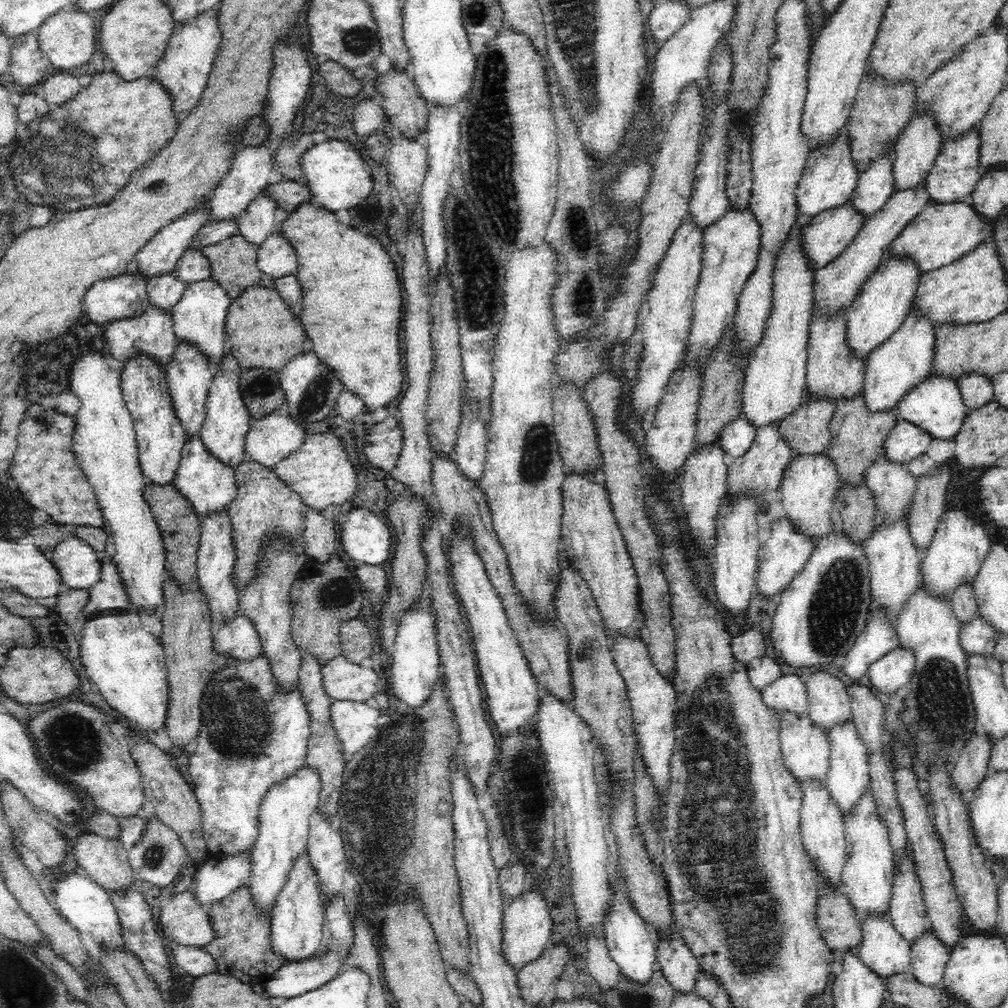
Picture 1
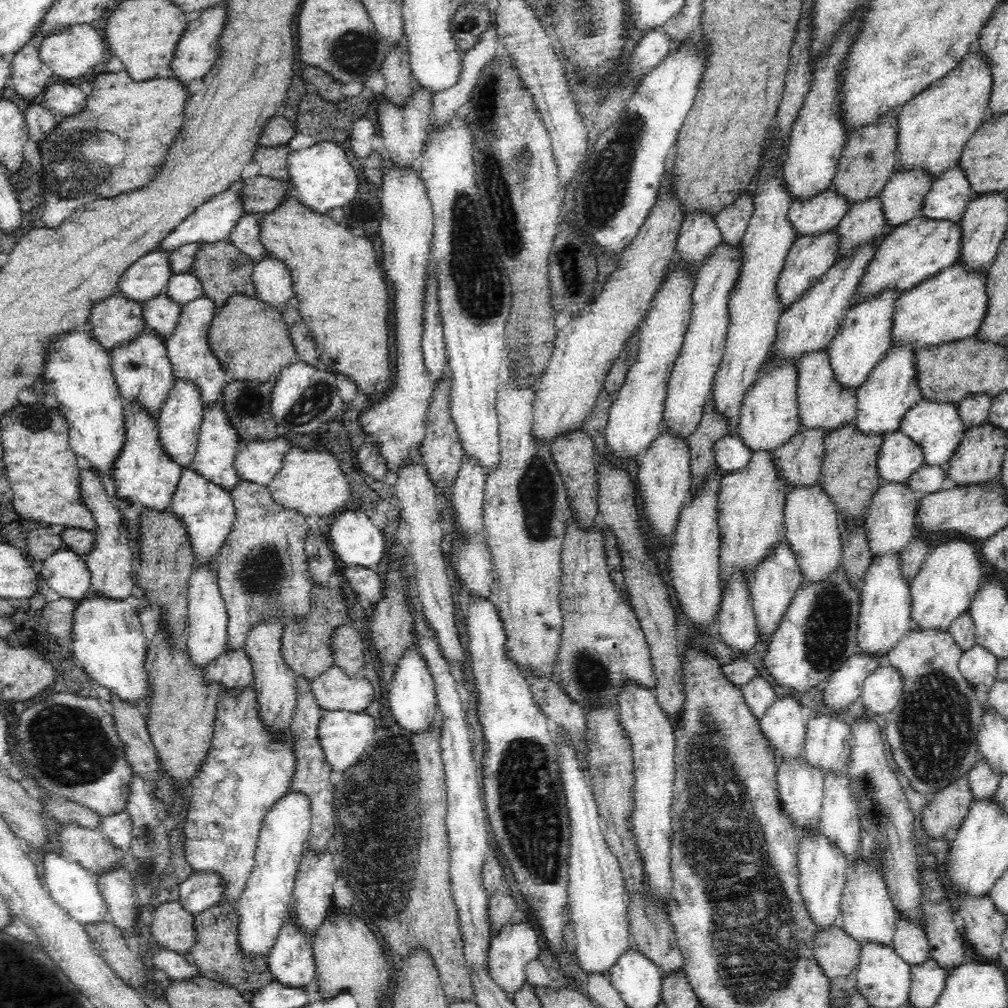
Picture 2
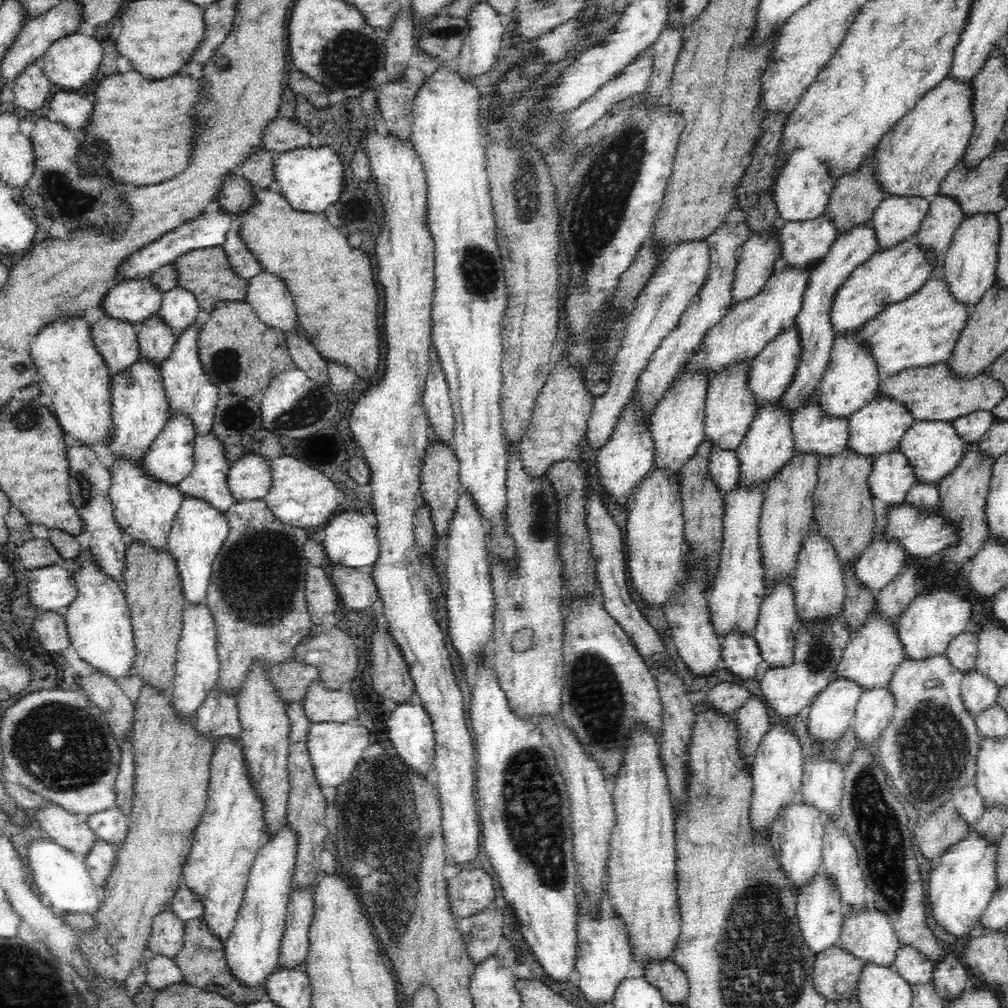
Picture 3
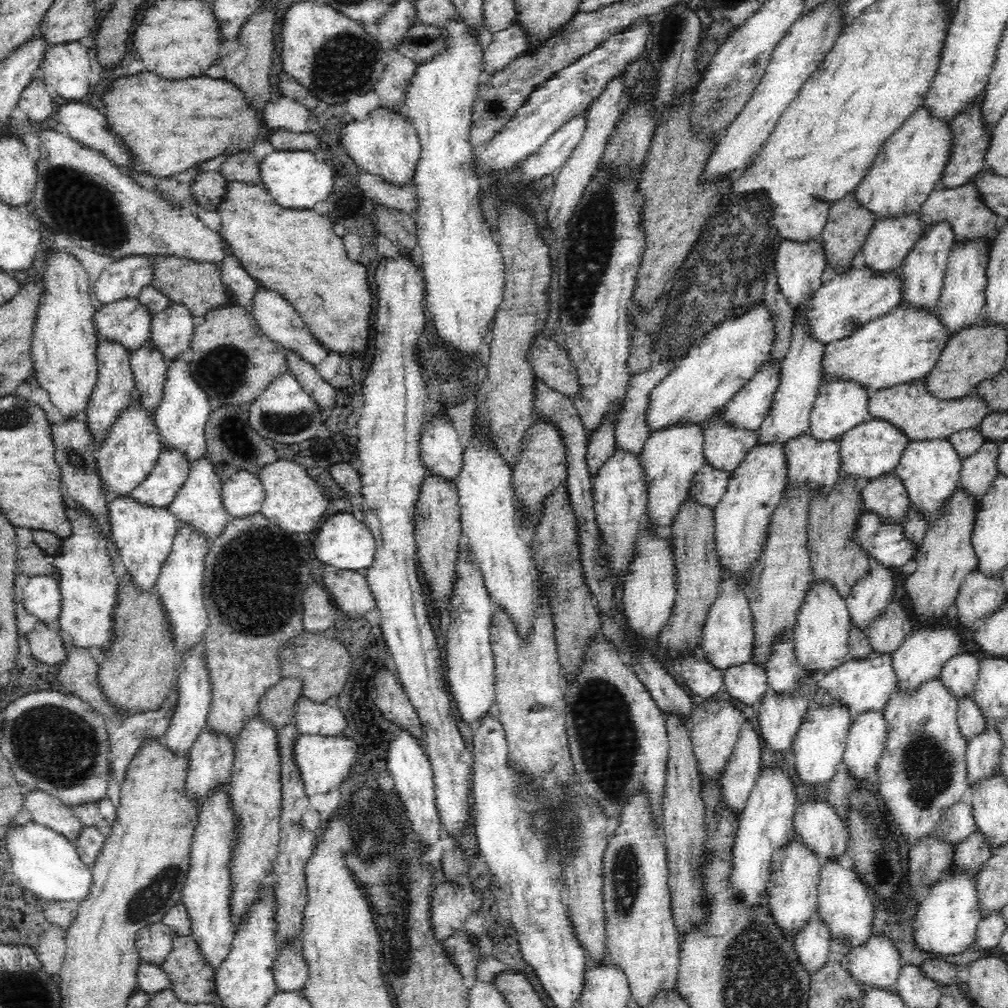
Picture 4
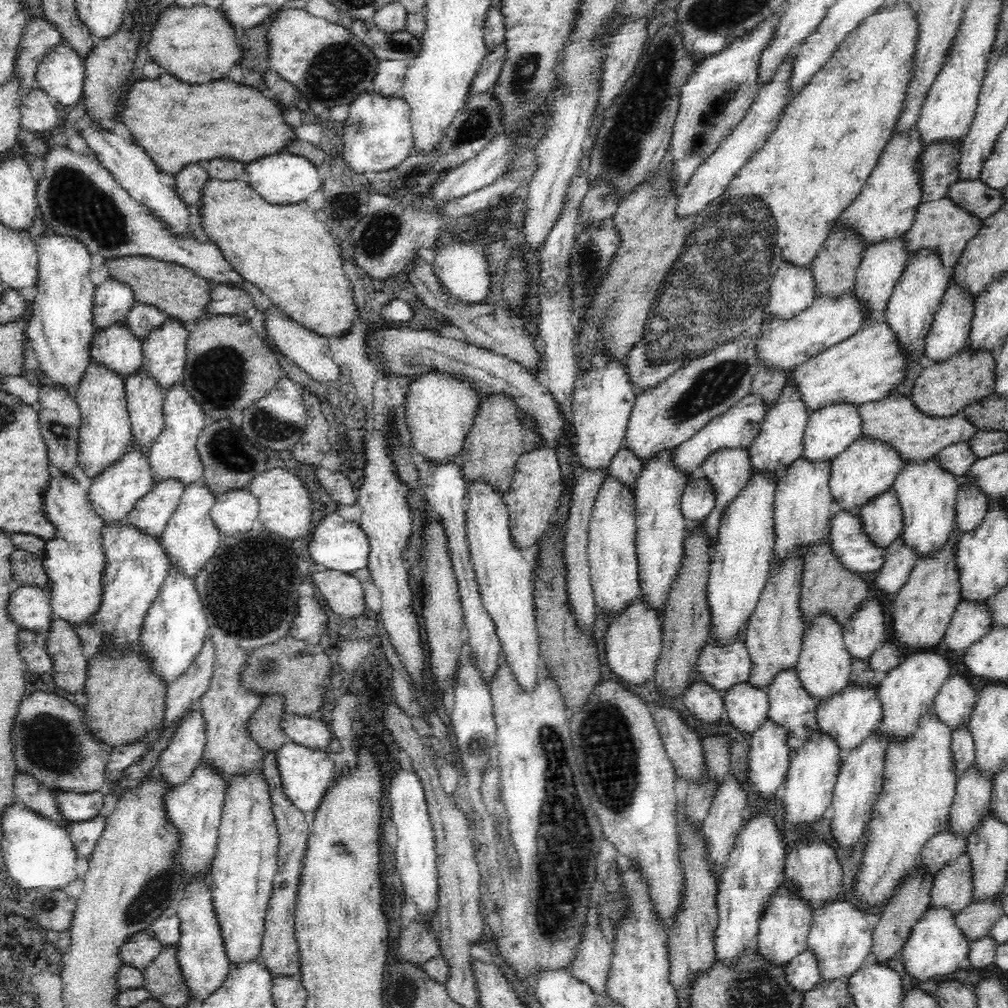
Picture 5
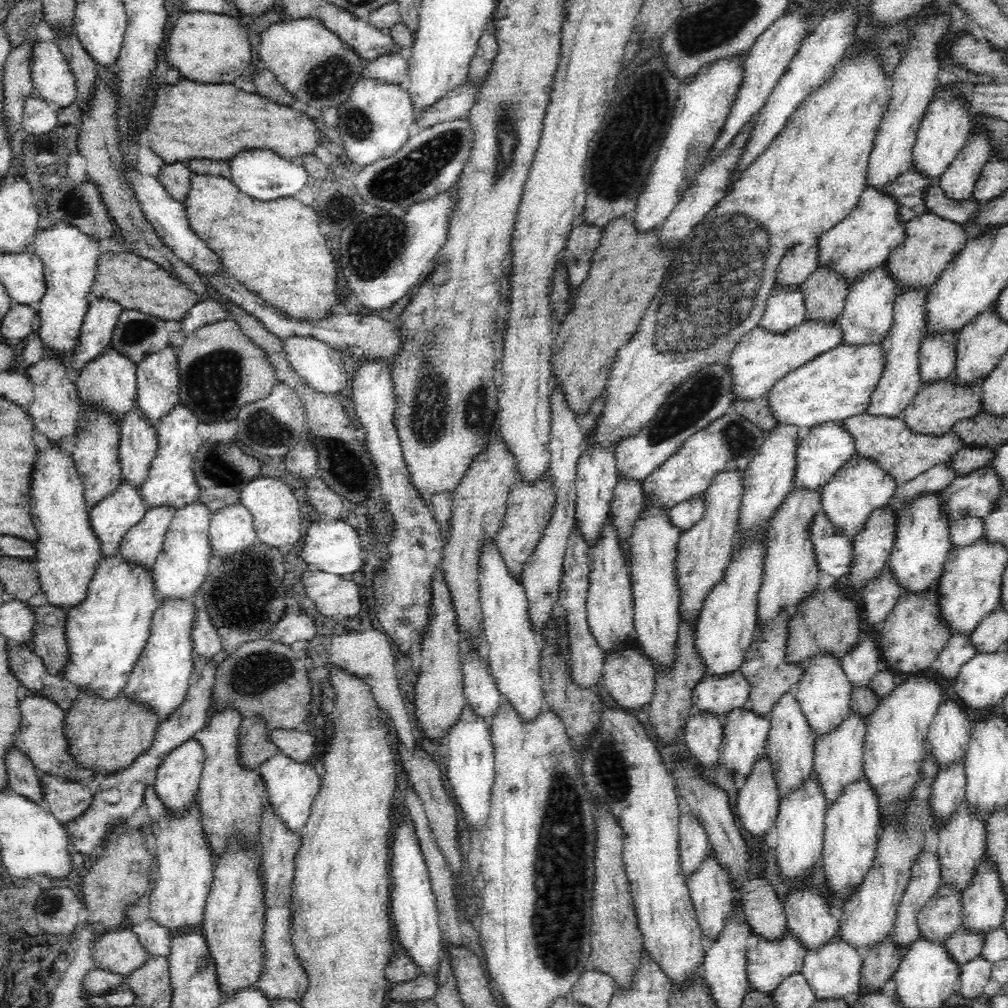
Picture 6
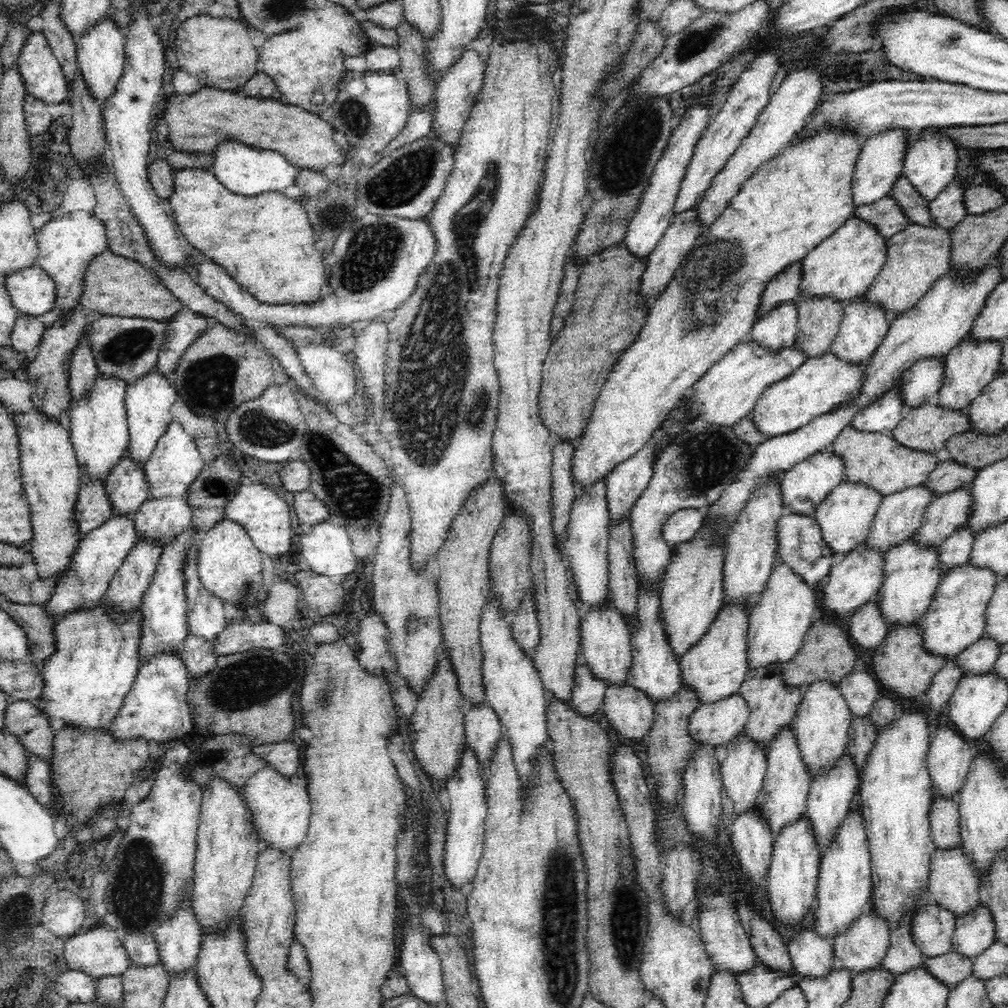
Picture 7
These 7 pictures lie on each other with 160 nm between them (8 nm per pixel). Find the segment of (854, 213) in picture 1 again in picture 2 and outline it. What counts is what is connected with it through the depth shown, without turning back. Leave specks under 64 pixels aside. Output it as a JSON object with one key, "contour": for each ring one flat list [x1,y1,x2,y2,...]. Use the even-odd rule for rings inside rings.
{"contour":[[838,226,829,228,823,233,798,235,794,244,790,247,786,257,786,265,781,272,778,282,778,293,787,309,790,305,796,303,800,296,804,294,809,287,812,287,822,274,830,270,834,263,840,257,840,233]]}

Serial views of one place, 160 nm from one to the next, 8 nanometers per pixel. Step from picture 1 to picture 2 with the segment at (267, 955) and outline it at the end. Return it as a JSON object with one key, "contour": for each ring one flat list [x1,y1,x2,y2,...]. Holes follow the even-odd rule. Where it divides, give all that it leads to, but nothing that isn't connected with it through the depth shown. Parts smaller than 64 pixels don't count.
{"contour":[[220,902,194,915,198,940,185,953,189,963,198,965,200,976,235,986,241,993,245,990,256,992,261,986,272,981,272,971,268,967,267,955,244,953,240,949,240,915,237,902]]}

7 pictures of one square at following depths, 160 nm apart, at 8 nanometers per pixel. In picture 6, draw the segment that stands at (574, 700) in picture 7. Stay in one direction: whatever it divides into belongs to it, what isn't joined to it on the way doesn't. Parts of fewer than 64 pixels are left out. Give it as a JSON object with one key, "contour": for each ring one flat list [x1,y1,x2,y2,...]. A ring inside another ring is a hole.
{"contour":[[574,521,572,532,568,537,563,563,559,599,554,604,551,613,565,618,567,625,568,655,571,658,572,677,582,686,591,687,602,684,604,650,598,645,598,639,588,625,587,594,589,574,591,571,588,541,582,534,580,525]]}

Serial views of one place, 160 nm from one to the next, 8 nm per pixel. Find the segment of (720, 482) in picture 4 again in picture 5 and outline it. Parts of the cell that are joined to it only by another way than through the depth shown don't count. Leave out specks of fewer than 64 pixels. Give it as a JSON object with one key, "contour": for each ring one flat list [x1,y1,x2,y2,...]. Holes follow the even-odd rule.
{"contour":[[701,473,692,478,684,489,682,496,682,513,691,521,706,518,716,506,716,491,714,485]]}

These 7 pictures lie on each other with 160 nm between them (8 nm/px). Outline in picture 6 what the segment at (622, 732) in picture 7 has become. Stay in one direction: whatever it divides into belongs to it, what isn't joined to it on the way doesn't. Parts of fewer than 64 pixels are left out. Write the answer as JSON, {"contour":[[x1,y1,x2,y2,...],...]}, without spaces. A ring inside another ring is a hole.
{"contour":[[635,637,617,643,604,653,602,686,618,705,630,710,647,709,655,687,656,668,644,647,636,643]]}

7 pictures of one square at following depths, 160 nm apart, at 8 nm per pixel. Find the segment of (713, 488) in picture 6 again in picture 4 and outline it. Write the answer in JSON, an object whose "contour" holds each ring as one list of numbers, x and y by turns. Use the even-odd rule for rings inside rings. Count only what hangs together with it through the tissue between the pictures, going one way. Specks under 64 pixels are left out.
{"contour":[[725,406,714,410,702,423,705,430,703,453,705,462,730,471,731,476,741,458,758,441,758,429,732,424,724,416]]}

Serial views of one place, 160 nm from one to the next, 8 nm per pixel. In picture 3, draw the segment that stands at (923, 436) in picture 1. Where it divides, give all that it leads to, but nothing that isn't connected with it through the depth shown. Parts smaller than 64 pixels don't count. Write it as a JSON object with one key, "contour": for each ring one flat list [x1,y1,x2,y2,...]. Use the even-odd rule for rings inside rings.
{"contour":[[898,446,875,458,868,487,874,498,888,505,899,505,905,502,906,493,915,482,914,465]]}

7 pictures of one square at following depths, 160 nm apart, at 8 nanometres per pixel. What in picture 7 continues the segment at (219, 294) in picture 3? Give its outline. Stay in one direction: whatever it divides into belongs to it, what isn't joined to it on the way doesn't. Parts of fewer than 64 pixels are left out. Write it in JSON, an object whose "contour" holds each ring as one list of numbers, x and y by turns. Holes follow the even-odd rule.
{"contour":[[110,250,99,254,88,268,86,289,79,305,102,315,151,318,169,322,185,305,147,267]]}

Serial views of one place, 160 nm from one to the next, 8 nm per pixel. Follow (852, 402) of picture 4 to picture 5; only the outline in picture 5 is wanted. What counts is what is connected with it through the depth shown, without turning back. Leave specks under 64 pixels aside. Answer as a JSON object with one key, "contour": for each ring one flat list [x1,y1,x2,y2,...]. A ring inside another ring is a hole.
{"contour":[[830,402,810,413,804,434,803,455,816,462,822,459,832,460,852,441,861,435,864,422,859,414,859,406,850,402]]}

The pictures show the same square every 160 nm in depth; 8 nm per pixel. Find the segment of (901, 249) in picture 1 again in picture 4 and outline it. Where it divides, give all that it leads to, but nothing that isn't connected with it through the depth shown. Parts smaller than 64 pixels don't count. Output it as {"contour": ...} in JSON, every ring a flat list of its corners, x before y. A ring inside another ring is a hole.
{"contour":[[868,266,846,270,834,276,812,296,811,310,807,313,815,338,828,344,856,333,863,324,884,316,899,306,905,289,902,266,896,270,876,271]]}

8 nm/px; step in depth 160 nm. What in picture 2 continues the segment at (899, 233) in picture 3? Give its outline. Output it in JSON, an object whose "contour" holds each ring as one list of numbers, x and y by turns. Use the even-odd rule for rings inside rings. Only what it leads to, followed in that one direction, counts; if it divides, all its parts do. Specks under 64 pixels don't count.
{"contour":[[922,167,895,170,880,192,888,226,897,227,918,216,932,182,932,174]]}

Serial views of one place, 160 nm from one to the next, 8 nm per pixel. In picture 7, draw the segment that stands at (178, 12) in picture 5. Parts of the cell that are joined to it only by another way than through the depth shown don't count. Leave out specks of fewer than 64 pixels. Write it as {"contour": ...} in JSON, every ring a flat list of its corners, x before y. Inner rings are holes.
{"contour":[[200,14,200,16,192,16,184,20,180,30,178,30,174,46,178,52,178,64,186,72,196,76,200,86,216,86,222,90,234,90,238,84,242,86,250,76,256,74,255,63,258,60,259,38,243,22]]}

